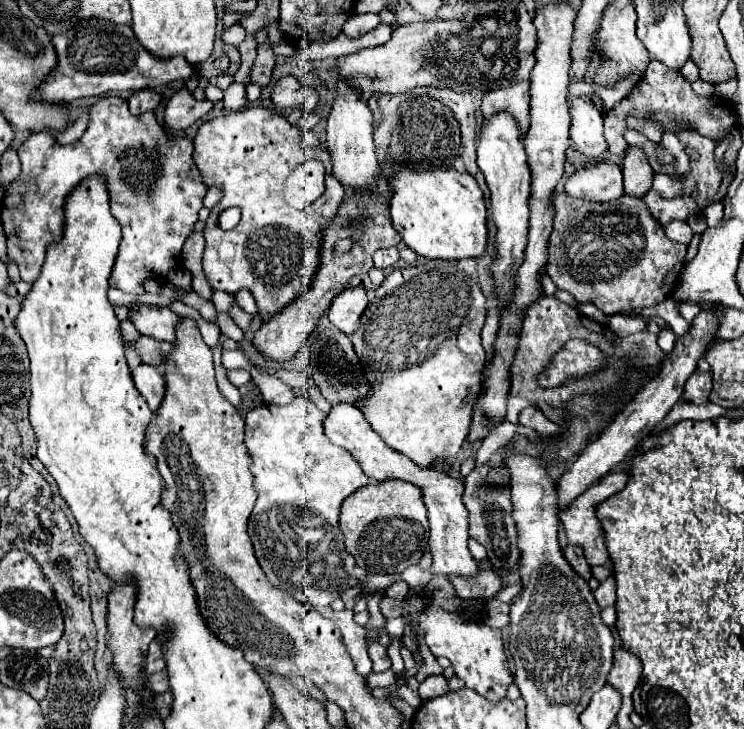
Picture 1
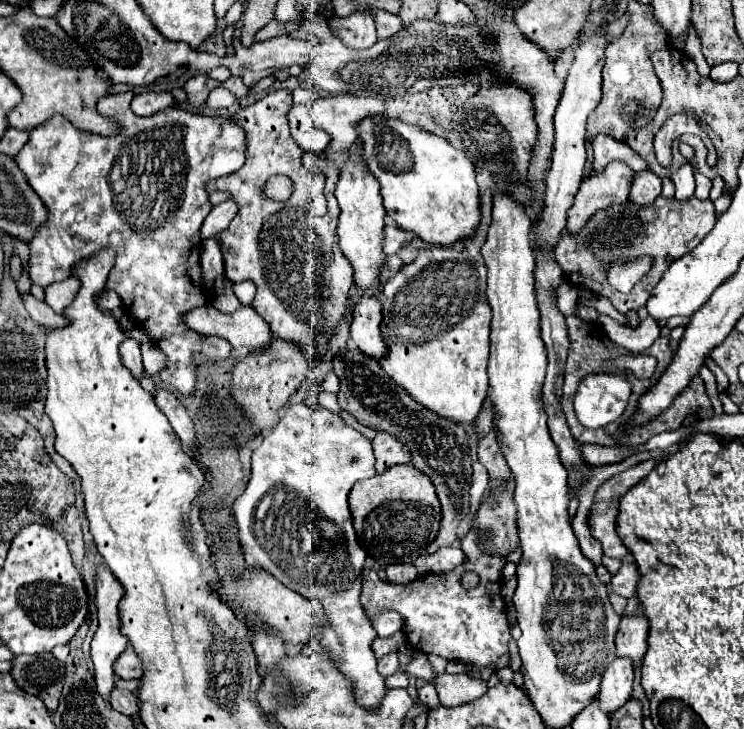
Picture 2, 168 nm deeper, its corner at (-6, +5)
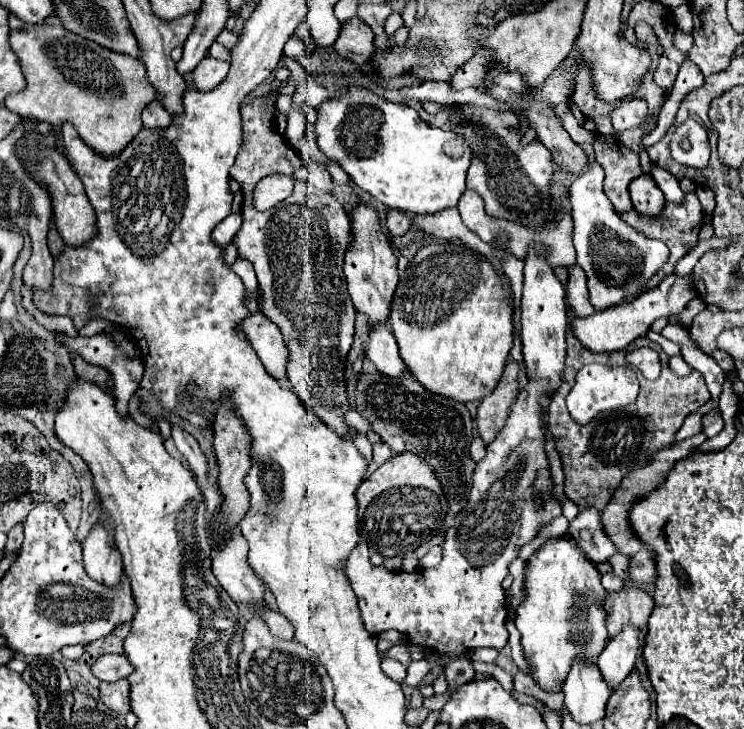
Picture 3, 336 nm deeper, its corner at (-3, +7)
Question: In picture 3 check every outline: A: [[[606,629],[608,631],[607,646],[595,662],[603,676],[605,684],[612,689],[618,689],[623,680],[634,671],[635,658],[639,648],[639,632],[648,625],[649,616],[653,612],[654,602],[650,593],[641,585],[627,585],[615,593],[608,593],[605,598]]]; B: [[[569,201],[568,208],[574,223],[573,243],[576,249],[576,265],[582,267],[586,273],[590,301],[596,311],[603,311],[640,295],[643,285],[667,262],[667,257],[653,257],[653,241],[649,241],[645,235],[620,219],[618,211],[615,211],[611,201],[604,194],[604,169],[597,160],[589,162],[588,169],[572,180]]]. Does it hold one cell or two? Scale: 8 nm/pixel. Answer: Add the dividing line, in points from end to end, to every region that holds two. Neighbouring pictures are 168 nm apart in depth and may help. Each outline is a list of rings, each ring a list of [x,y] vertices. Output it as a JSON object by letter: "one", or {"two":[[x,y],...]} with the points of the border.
{"A":{"two":[[640,629],[628,623],[615,636],[608,639]]},"B":"one"}

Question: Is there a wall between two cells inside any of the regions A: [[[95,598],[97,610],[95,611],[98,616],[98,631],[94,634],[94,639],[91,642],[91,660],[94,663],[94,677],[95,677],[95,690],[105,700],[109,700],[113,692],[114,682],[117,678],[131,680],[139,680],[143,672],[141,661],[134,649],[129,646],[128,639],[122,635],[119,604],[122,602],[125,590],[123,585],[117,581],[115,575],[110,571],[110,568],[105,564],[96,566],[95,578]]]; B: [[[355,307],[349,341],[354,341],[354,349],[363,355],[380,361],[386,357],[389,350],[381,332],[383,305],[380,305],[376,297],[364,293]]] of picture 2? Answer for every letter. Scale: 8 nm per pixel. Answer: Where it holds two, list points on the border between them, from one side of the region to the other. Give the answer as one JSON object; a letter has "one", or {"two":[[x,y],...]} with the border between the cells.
{"A":{"two":[[128,646],[112,665],[113,672],[117,677]]},"B":"one"}

